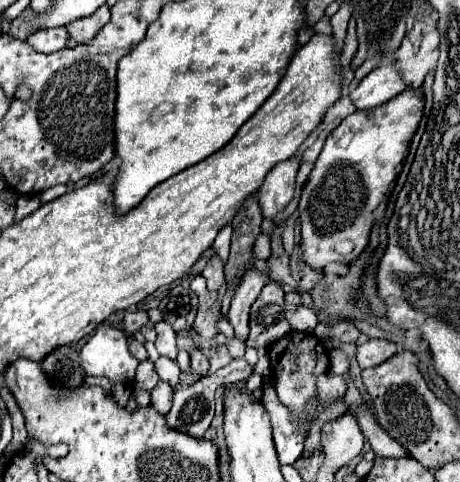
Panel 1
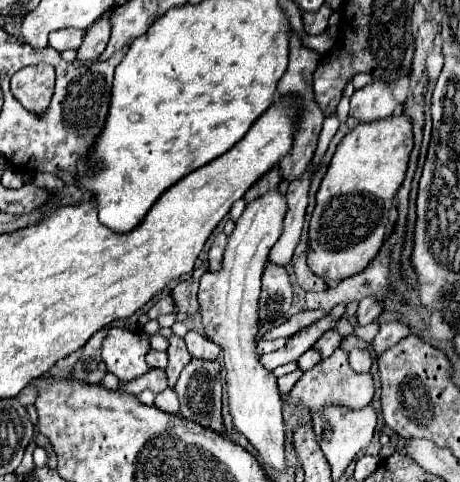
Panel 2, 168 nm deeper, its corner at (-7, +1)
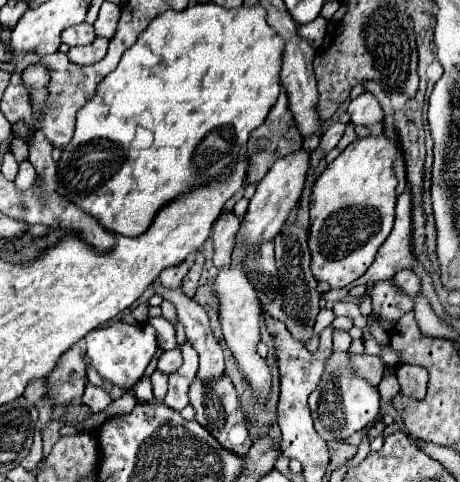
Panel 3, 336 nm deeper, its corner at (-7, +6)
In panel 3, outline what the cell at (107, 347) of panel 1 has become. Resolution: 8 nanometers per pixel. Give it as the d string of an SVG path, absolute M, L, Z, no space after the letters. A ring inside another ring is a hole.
M115 321L109 327L93 329L91 333L85 335L85 353L91 361L91 365L97 369L97 373L105 381L127 391L143 377L147 365L151 363L153 355L157 353L157 335L149 323L127 325L123 321Z

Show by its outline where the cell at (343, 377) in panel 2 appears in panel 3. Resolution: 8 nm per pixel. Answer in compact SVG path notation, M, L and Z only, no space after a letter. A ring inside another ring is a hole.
M347 351L347 357L349 357L351 369L357 377L369 381L371 385L379 385L381 377L383 377L385 363L377 355L355 355L355 353Z

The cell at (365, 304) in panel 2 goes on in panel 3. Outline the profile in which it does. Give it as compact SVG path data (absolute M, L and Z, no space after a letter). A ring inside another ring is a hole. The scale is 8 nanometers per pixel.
M413 271L397 273L397 275L393 277L393 283L395 283L397 291L403 291L403 293L409 295L409 297L417 297L417 293L419 293L419 285L421 285L419 277L417 277Z

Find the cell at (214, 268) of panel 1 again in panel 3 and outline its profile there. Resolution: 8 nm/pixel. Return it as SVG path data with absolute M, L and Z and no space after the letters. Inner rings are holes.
M223 211L213 227L213 265L217 269L221 269L223 265L227 265L227 257L231 253L231 241L235 239L235 229L239 229L239 219L229 211Z

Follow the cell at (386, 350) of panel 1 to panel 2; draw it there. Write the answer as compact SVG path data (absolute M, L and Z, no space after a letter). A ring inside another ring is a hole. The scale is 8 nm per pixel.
M391 320L391 322L379 324L379 332L377 332L375 340L373 340L373 352L381 354L381 352L389 350L391 346L395 346L407 334L409 334L409 326L399 322L399 320Z

